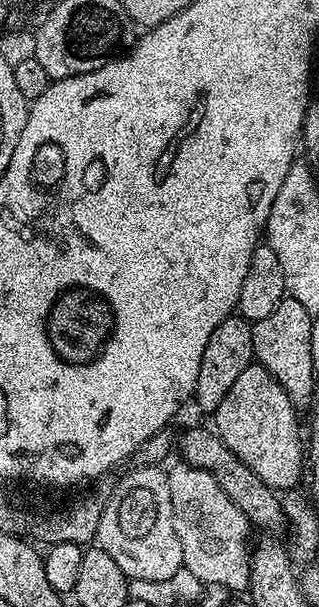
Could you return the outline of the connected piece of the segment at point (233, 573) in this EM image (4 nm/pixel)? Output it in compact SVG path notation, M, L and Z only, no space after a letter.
M180 460L168 467L171 488L171 508L175 536L179 536L179 548L183 548L182 567L197 577L206 587L226 586L229 590L248 591L249 556L251 553L250 522L243 512L219 488L211 472L189 466Z

